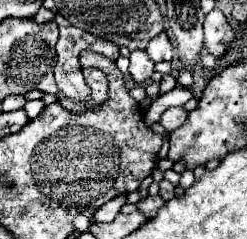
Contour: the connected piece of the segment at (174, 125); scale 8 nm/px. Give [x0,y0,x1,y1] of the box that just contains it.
[160,107,186,131]

